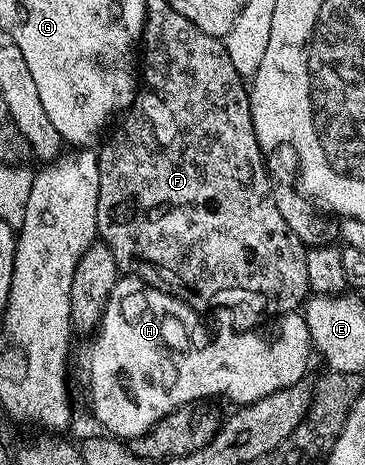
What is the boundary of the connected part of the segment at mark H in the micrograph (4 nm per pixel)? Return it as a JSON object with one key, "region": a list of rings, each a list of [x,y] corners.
{"region":[[[124,275],[123,277],[120,277],[116,284],[113,287],[113,291],[109,295],[108,303],[105,305],[104,309],[104,315],[101,317],[101,321],[99,324],[98,330],[91,336],[92,339],[89,341],[88,344],[85,345],[84,348],[81,349],[80,352],[77,353],[75,352],[74,359],[76,362],[76,359],[78,362],[80,362],[80,371],[82,374],[84,374],[84,379],[86,382],[88,382],[88,399],[90,402],[92,402],[92,415],[94,418],[97,419],[98,422],[101,423],[102,426],[101,428],[106,429],[107,434],[113,436],[113,437],[135,437],[138,435],[145,435],[148,430],[152,428],[153,425],[155,425],[162,417],[166,417],[173,411],[174,409],[178,409],[182,405],[186,405],[187,403],[194,403],[197,401],[204,401],[207,400],[209,397],[216,397],[212,395],[228,395],[228,399],[230,402],[232,402],[232,405],[243,405],[245,403],[253,403],[254,401],[258,401],[262,397],[266,397],[270,393],[274,393],[278,389],[286,389],[290,385],[294,385],[295,383],[301,382],[305,378],[304,375],[308,371],[308,358],[313,358],[314,355],[314,348],[312,346],[312,338],[310,337],[310,329],[306,325],[306,321],[304,320],[303,314],[300,313],[289,313],[286,315],[281,315],[279,318],[275,320],[276,323],[276,331],[248,331],[245,333],[245,335],[220,335],[216,339],[216,343],[212,343],[212,335],[210,332],[208,332],[208,327],[206,324],[203,323],[202,320],[202,315],[201,312],[196,311],[191,305],[188,303],[182,302],[180,299],[176,299],[172,295],[167,295],[166,293],[162,293],[158,289],[154,289],[150,284],[148,284],[146,281],[142,281],[141,279],[135,279],[133,275]]]}

